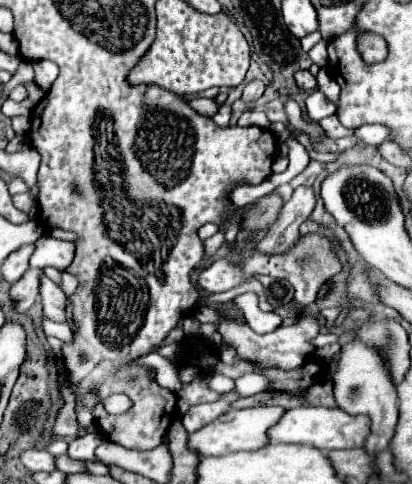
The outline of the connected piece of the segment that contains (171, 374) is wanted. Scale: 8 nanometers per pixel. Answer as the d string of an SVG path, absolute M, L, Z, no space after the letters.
M152 351L150 355L140 359L140 365L153 366L156 369L157 383L172 392L178 392L182 388L179 380L178 367L166 357L162 357L158 351Z

